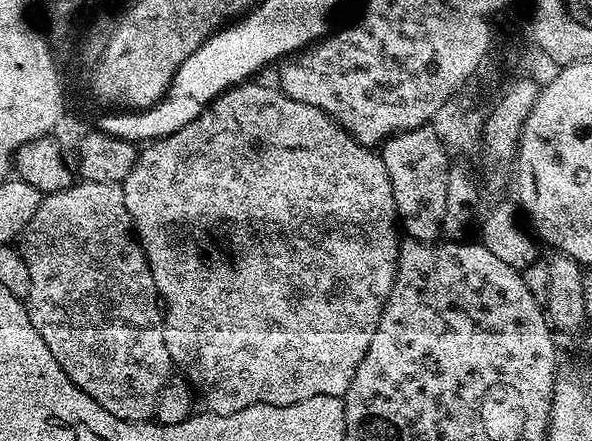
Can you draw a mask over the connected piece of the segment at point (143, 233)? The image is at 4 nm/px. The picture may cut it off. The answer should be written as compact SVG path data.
M248 80L238 86L231 87L224 94L218 94L207 107L197 116L197 120L189 120L185 128L177 132L167 134L164 138L154 139L139 150L139 158L133 164L129 176L123 181L122 188L125 192L125 208L131 217L131 224L135 227L135 236L138 238L141 248L147 257L149 268L153 272L155 286L159 290L160 299L165 303L163 312L163 327L165 328L165 348L169 348L169 356L172 363L181 369L182 377L191 383L197 391L198 397L207 401L206 409L213 414L232 414L241 412L250 406L288 406L297 404L301 400L309 400L313 396L333 396L342 398L347 393L349 384L353 384L353 376L365 360L365 352L369 352L369 344L373 341L373 332L377 332L377 324L381 320L381 312L389 300L389 292L393 288L393 280L397 272L397 260L399 259L400 231L397 229L397 215L395 201L393 200L393 184L389 184L389 172L385 172L382 153L376 152L372 147L363 146L354 138L348 130L341 128L334 118L330 118L324 110L313 104L305 104L301 100L293 100L288 94L276 88L274 85L262 86L259 80Z

